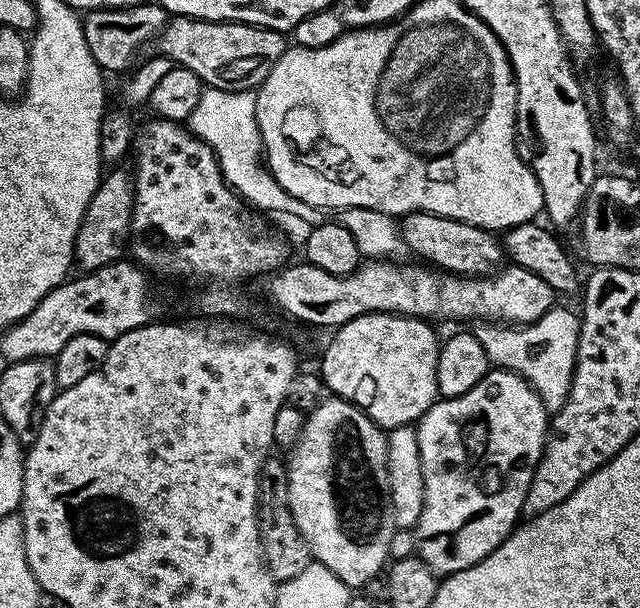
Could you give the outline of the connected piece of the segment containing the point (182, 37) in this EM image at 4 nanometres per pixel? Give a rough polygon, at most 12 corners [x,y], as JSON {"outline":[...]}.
{"outline":[[168,19],[172,65],[208,88],[255,92],[286,35],[236,20]]}

